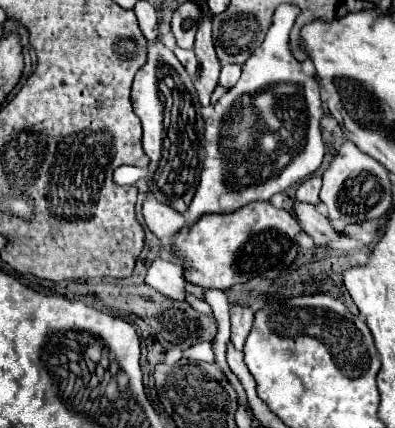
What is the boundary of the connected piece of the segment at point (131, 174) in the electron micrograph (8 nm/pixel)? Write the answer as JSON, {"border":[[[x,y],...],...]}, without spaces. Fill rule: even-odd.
{"border":[[[122,165],[114,171],[114,181],[118,185],[134,185],[138,179],[146,177],[146,169],[134,167],[134,165]]]}

